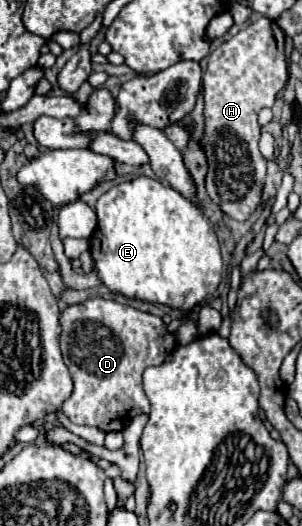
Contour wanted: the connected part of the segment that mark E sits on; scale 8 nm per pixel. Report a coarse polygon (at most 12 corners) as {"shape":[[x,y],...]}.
{"shape":[[146,176],[98,198],[96,274],[188,316],[224,264],[208,216]]}

